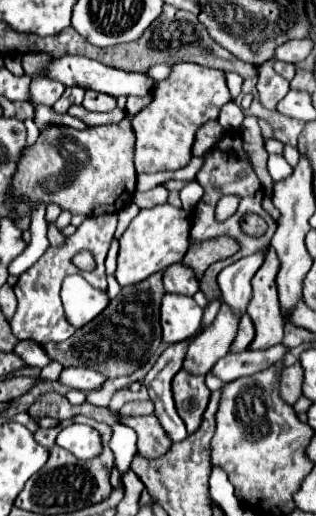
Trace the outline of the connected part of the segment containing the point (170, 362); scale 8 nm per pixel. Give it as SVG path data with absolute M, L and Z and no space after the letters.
M192 335L188 341L168 345L144 379L144 385L148 387L150 399L156 407L156 417L160 419L162 427L168 431L168 435L174 443L182 441L188 433L186 433L186 427L174 407L170 381L178 373L182 361L184 361L184 355L186 355L186 347L188 347L188 343L192 343L194 337L196 335Z

